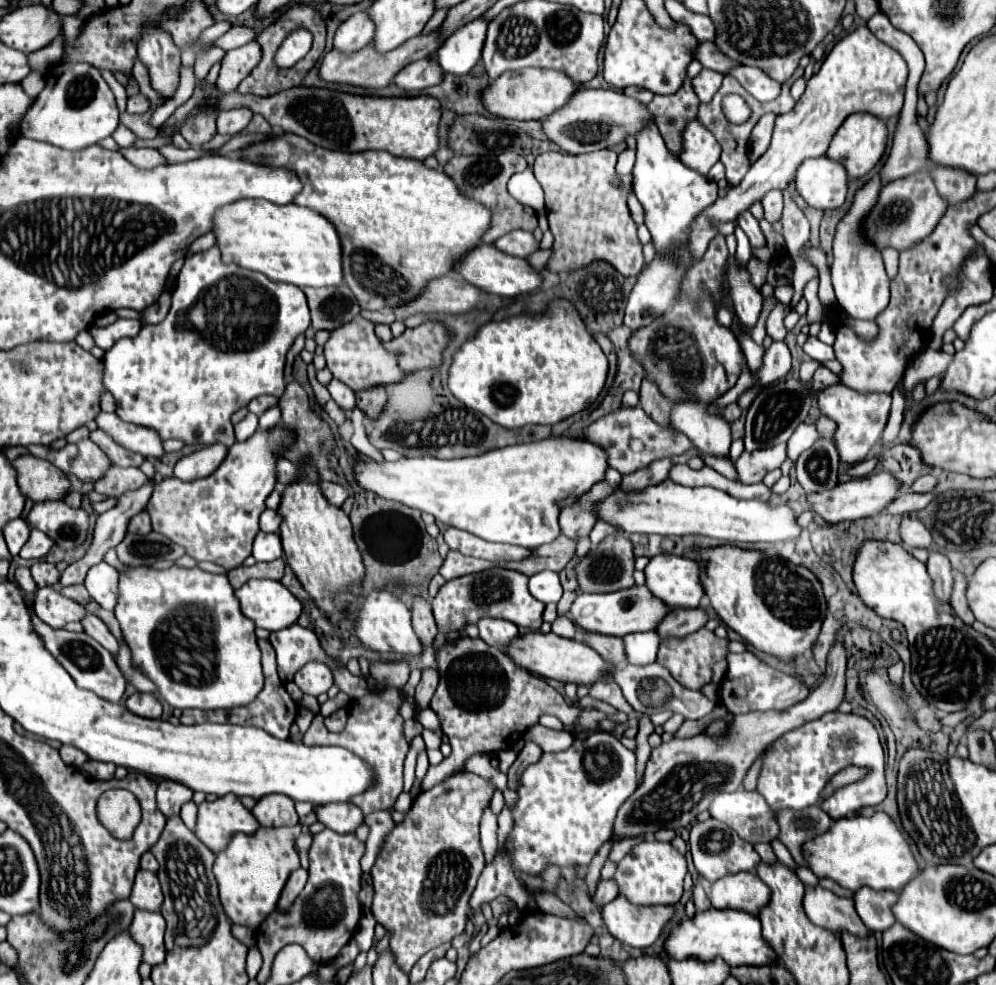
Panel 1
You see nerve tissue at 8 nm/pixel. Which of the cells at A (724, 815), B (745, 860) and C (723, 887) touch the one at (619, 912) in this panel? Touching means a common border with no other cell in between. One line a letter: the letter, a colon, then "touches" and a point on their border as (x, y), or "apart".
A: apart
B: apart
C: apart

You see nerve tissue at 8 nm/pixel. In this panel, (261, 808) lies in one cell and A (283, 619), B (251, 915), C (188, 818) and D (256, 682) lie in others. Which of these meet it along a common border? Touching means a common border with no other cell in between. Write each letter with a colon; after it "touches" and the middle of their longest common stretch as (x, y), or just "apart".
A: apart
B: touches (278, 826)
C: apart
D: apart

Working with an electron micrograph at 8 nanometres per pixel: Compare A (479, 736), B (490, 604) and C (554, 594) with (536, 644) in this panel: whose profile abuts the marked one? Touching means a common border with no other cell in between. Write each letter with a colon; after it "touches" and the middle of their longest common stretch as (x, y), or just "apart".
A: touches (522, 667)
B: touches (530, 631)
C: apart

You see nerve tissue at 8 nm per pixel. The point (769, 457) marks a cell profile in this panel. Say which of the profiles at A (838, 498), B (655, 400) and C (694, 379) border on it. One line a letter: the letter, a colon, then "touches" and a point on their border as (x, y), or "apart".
A: apart
B: apart
C: apart

